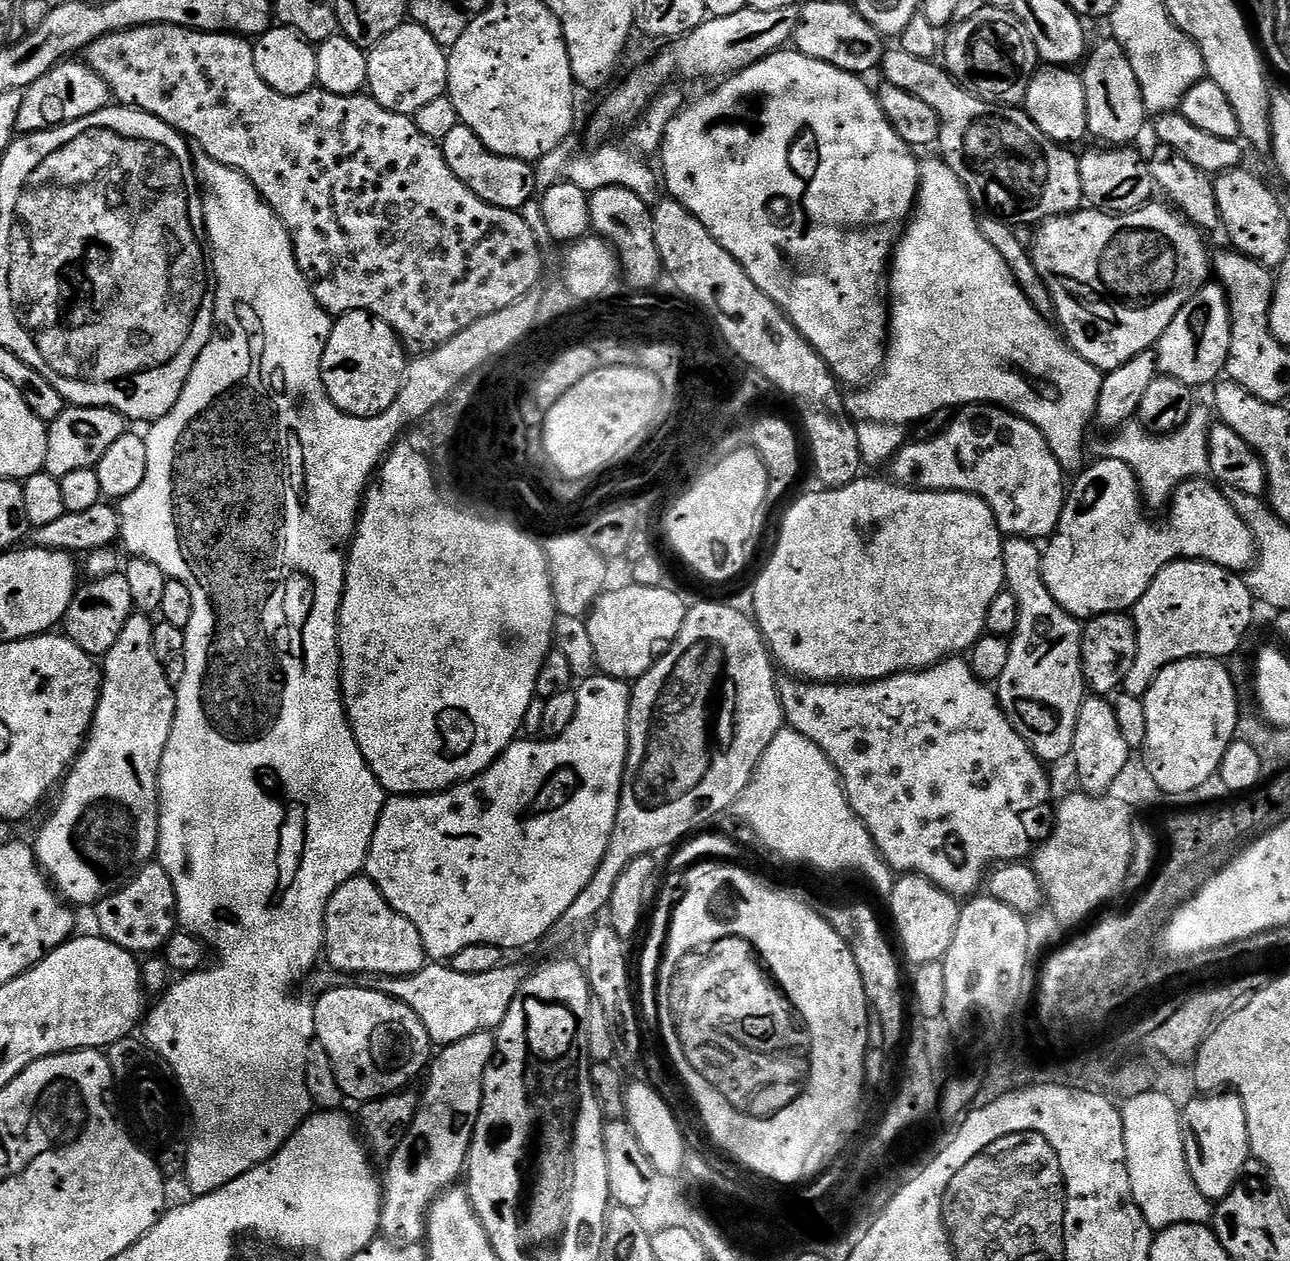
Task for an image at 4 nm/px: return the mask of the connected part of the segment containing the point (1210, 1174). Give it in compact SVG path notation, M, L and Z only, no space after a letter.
M1200 1094L1182 1110L1184 1149L1194 1186L1202 1190L1209 1202L1218 1202L1241 1183L1240 1171L1250 1161L1252 1147L1248 1141L1246 1110L1235 1094Z

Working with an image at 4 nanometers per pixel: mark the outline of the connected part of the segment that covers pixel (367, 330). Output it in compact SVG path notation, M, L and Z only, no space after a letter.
M346 312L333 323L326 350L322 354L322 382L328 397L346 414L363 420L373 419L398 398L406 379L406 348L389 324L369 312Z

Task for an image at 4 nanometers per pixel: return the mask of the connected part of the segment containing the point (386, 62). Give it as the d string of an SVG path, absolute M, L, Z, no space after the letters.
M405 22L368 52L367 91L386 110L415 117L422 106L434 102L448 90L448 52L422 30L422 26Z

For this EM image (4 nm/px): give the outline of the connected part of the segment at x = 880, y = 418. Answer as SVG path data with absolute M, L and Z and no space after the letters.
M925 159L921 163L920 194L900 239L894 245L890 261L890 339L886 344L883 369L871 383L853 391L856 393L852 397L849 395L846 400L848 414L856 426L858 446L864 456L864 464L870 466L870 464L882 463L881 465L883 465L885 462L891 461L892 457L904 447L909 439L908 427L911 424L913 426L919 425L921 422L930 419L935 412L948 409L956 410L961 406L991 404L997 408L1006 408L1015 416L1020 416L1023 420L1032 423L1044 435L1050 450L1054 450L1054 458L1058 458L1061 466L1069 473L1079 473L1085 463L1084 452L1080 447L1084 444L1084 435L1087 434L1088 427L1093 427L1098 396L1102 390L1105 373L1094 366L1090 366L1090 362L1086 362L1086 358L1078 355L1067 339L1055 327L1052 329L1048 325L1049 317L1045 313L1039 312L1032 305L1030 298L1018 286L1010 266L1006 266L1002 254L998 254L998 250L994 250L994 246L990 246L990 242L986 242L986 238L980 229L980 220L978 215L976 216L977 205L974 203L972 195L968 193L966 186L958 178L958 174L954 174L954 170L950 170L950 166L945 164L943 159L935 159L928 161Z

